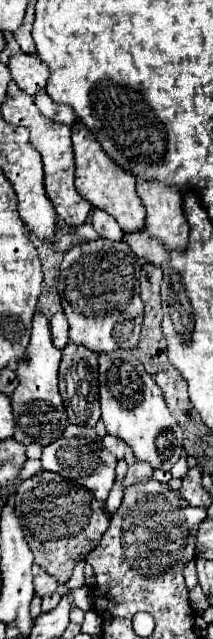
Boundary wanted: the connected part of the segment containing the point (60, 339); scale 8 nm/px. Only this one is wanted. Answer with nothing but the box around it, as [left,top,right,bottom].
[50,313,68,349]

